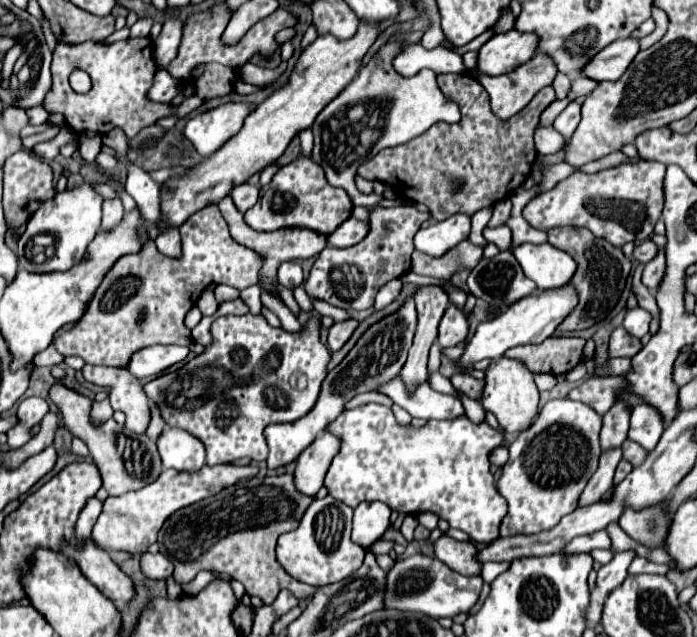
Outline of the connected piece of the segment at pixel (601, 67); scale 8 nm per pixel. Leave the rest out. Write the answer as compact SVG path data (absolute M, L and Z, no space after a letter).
M627 37L625 41L613 41L609 49L603 49L589 61L589 65L583 69L583 75L595 81L617 81L637 53L639 39Z

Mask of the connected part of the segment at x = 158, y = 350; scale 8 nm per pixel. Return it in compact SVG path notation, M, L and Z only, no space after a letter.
M151 345L145 349L139 349L129 365L127 371L131 375L135 375L137 379L145 379L145 377L155 377L161 371L165 371L167 367L183 361L187 357L189 349L181 347L181 345Z

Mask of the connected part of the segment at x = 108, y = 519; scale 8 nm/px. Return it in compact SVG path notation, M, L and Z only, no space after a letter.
M233 463L217 465L217 467L203 465L201 471L193 471L193 473L163 469L159 479L153 481L151 485L119 497L107 497L107 501L103 503L103 511L93 527L93 541L97 541L97 545L101 545L101 549L107 551L127 551L133 555L143 555L149 549L149 545L155 543L157 531L171 513L191 503L197 503L205 497L211 497L221 489L237 483L239 479L253 477L255 473L257 467L249 467L249 465L241 467Z

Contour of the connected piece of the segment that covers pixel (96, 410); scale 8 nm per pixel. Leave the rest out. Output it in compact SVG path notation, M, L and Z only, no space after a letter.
M105 397L103 401L95 401L95 403L93 403L93 411L91 411L91 415L93 415L93 423L95 423L95 425L99 425L99 423L107 421L107 419L111 417L109 397Z

